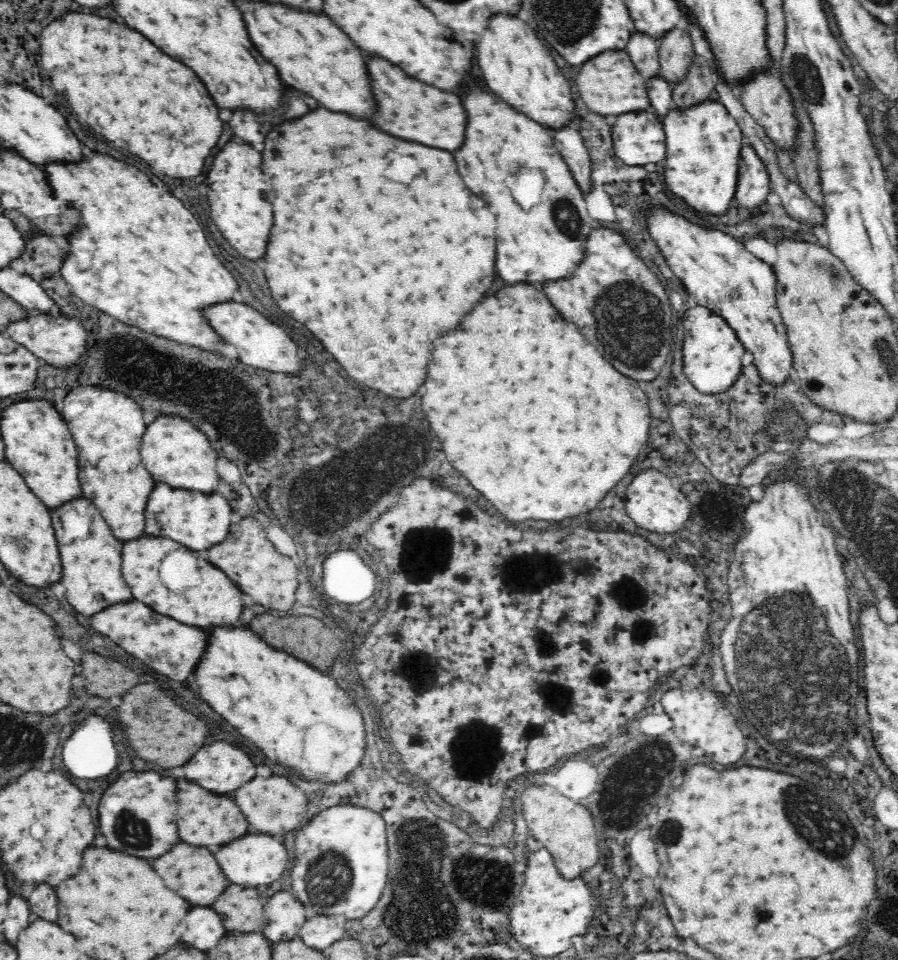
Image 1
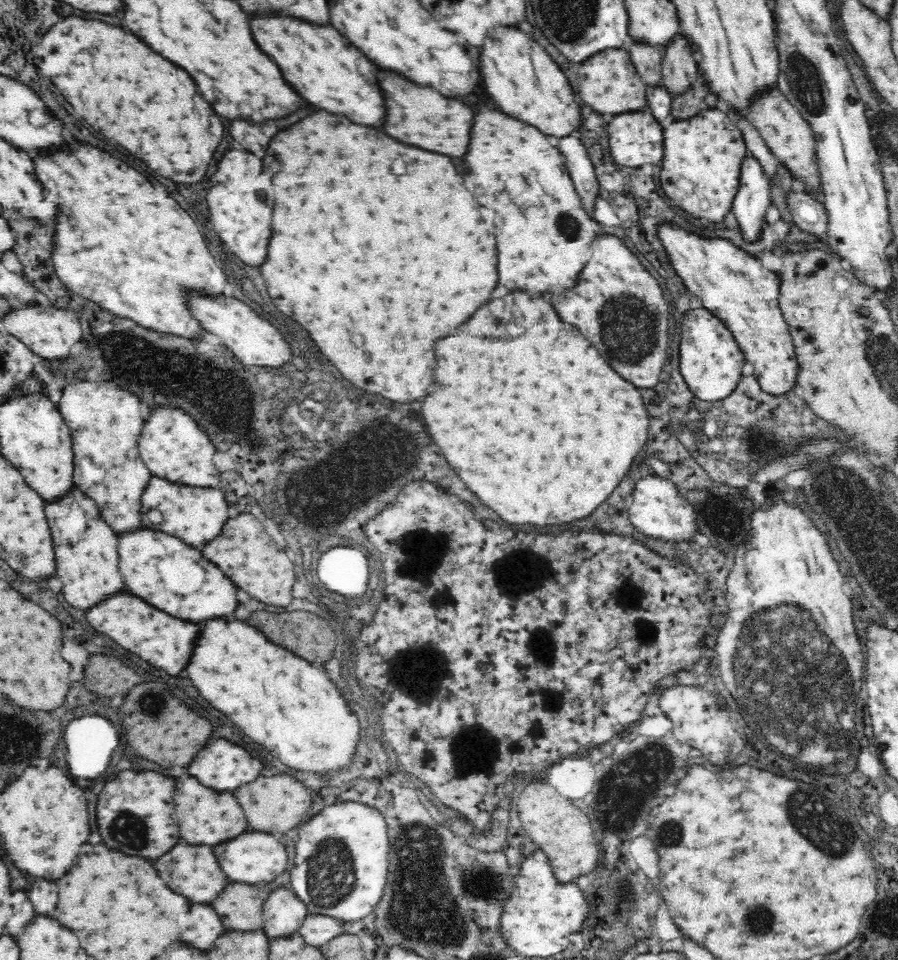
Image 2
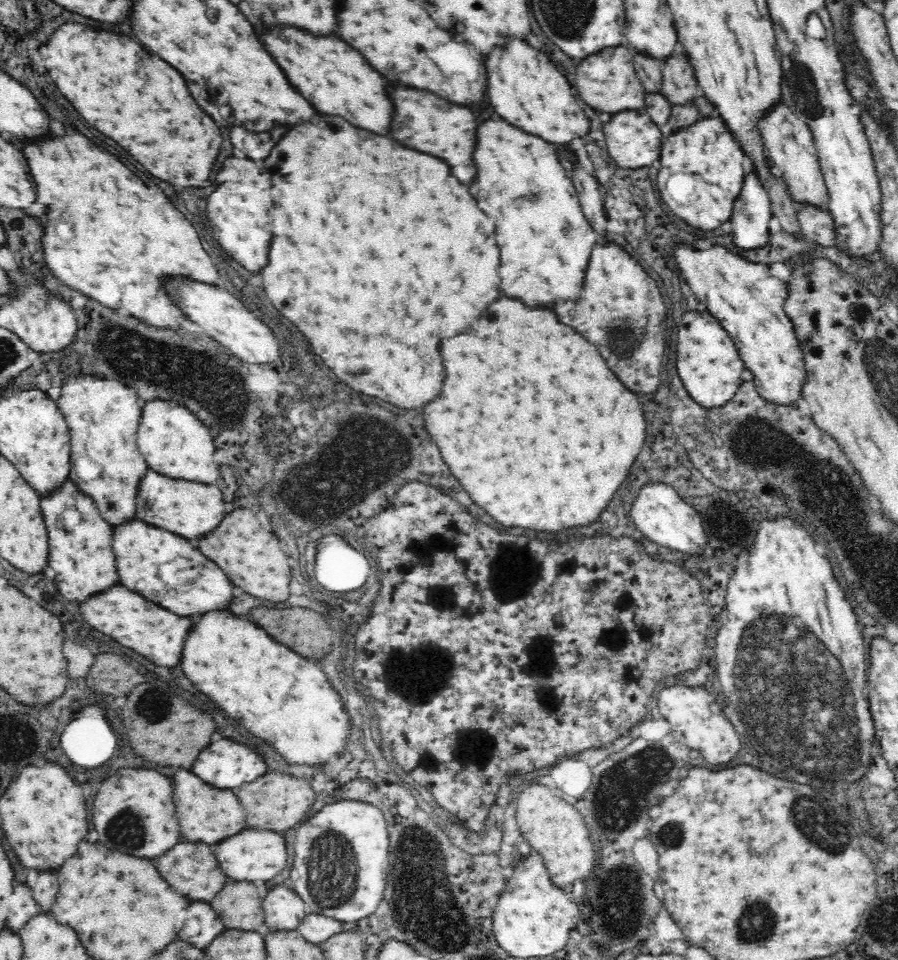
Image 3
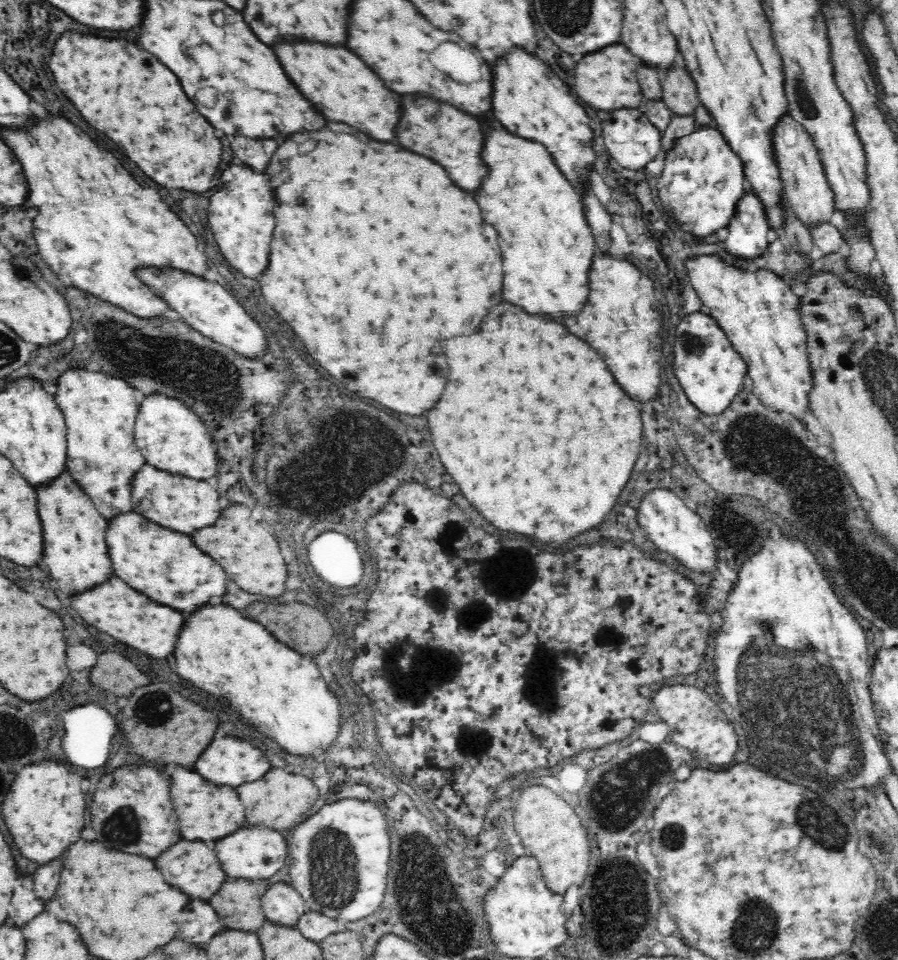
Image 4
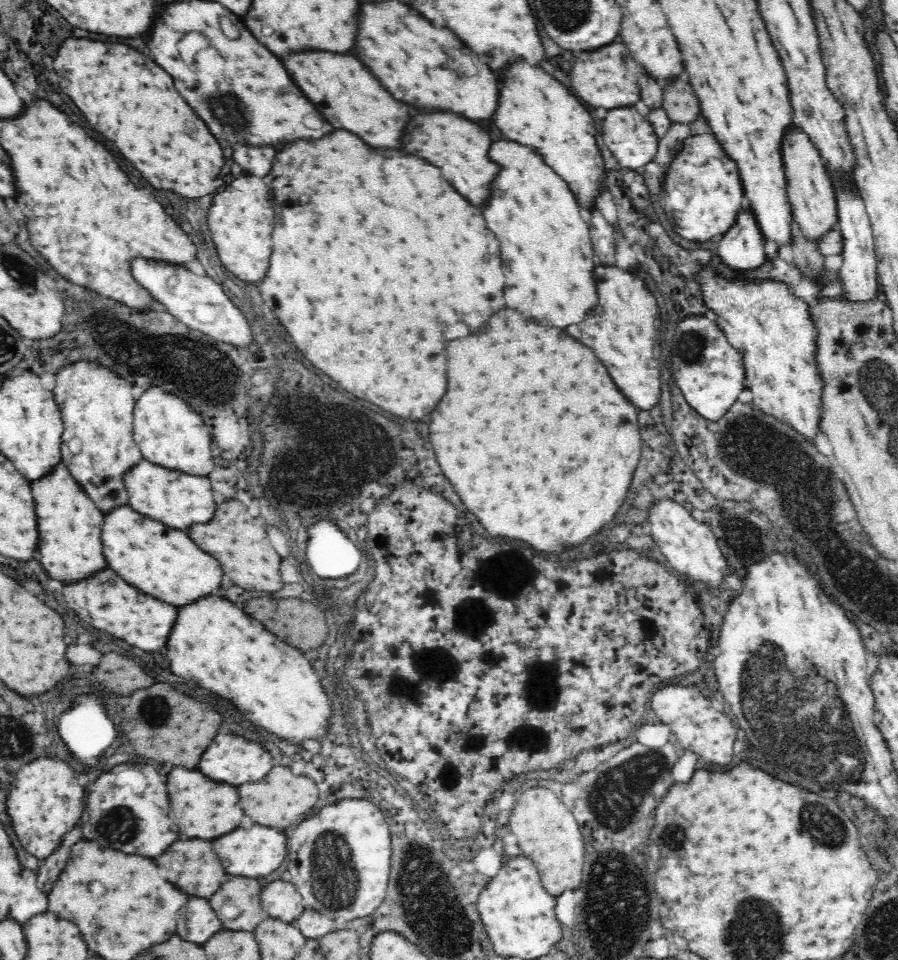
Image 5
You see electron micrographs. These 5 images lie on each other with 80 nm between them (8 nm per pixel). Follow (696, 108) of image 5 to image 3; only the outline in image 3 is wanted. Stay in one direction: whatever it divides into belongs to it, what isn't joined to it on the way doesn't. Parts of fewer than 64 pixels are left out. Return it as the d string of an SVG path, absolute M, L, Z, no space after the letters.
M680 46L663 60L662 92L670 103L685 103L700 95L694 67Z

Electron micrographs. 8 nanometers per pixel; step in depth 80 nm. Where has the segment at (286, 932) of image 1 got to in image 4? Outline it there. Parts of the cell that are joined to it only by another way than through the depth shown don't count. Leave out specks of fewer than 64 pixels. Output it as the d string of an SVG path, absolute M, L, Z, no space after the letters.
M289 883L270 886L270 890L262 896L262 910L268 922L290 927L295 927L296 922L307 912L303 896Z

